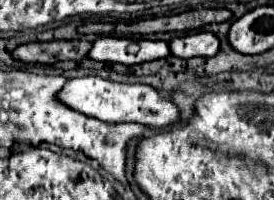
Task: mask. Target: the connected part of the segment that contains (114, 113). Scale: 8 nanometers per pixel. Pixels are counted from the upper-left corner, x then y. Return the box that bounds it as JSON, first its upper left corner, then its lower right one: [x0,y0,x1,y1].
[57,76,179,128]

